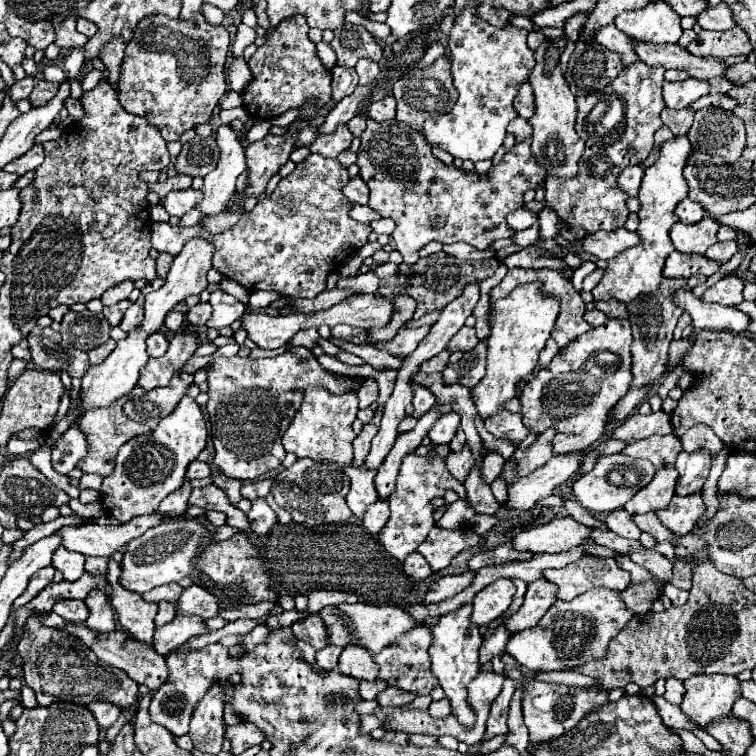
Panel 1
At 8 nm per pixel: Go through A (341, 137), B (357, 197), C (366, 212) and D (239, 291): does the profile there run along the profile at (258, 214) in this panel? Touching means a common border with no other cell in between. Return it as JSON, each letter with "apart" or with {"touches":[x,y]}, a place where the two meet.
{"A":{"touches":[323,156]},"B":{"touches":[343,193]},"C":{"touches":[356,219]},"D":{"touches":[237,282]}}

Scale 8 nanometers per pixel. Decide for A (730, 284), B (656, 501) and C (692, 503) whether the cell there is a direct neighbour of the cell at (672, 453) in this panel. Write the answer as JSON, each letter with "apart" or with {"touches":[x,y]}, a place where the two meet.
{"A":"apart","B":{"touches":[666,467]},"C":"apart"}

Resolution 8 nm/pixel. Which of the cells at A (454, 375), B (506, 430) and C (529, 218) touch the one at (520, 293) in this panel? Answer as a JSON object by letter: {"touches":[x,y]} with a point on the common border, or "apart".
{"A":{"touches":[485,372]},"B":{"touches":[493,413]},"C":"apart"}

